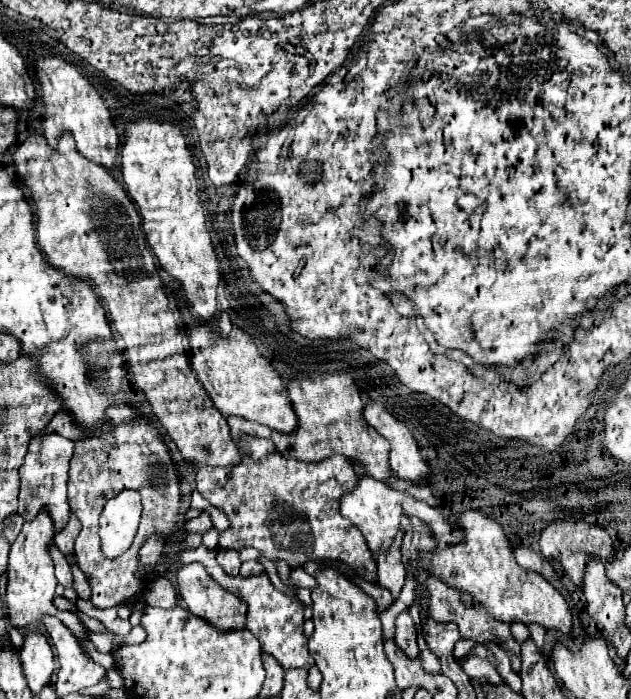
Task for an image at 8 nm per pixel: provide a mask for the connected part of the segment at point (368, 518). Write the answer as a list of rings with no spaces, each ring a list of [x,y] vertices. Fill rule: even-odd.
[[[364,476],[364,478],[358,482],[358,488],[356,488],[356,490],[352,490],[352,492],[348,492],[348,494],[344,494],[344,496],[340,498],[340,514],[342,514],[344,518],[348,518],[348,520],[362,532],[362,536],[366,538],[366,542],[368,542],[368,546],[370,546],[372,552],[388,550],[388,548],[390,548],[396,532],[400,530],[400,516],[402,516],[402,514],[408,516],[408,518],[418,518],[418,520],[422,520],[422,524],[428,526],[430,534],[432,534],[438,542],[440,542],[440,540],[442,540],[442,542],[450,540],[450,524],[446,522],[446,518],[444,518],[438,510],[430,508],[426,502],[420,502],[420,500],[408,496],[406,492],[392,490],[392,488],[388,488],[384,482],[372,480],[372,478],[368,478],[368,476]]]

